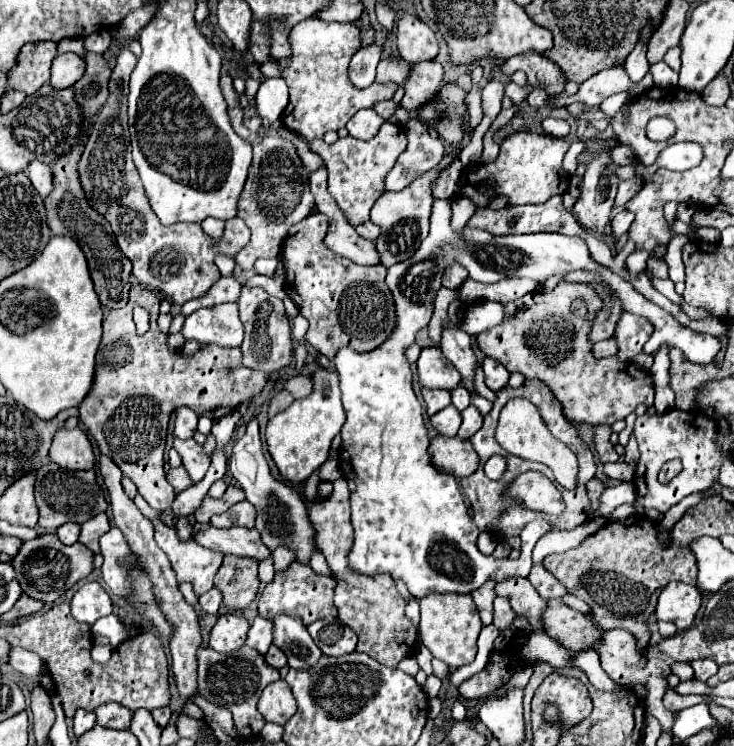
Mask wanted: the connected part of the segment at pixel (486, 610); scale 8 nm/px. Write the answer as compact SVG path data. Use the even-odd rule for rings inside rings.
M487 581L481 589L473 591L473 601L479 609L479 617L483 621L483 625L491 625L493 619L493 599L495 599L495 583Z

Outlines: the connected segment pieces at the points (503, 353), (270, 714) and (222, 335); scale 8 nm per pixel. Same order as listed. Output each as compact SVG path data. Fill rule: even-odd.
M561 281L555 289L541 293L541 291L531 291L525 297L513 301L513 303L505 303L505 319L501 325L483 331L477 335L477 345L479 349L503 363L507 367L507 371L511 373L521 373L525 379L539 379L543 381L551 393L555 395L555 399L561 405L561 411L565 415L565 419L569 419L571 423L591 423L591 425L611 425L619 419L625 419L629 413L635 411L637 405L645 403L645 405L653 405L653 379L649 371L639 369L635 363L631 361L617 361L617 357L603 357L603 359L595 359L591 355L591 341L589 341L589 325L593 325L593 317L597 317L599 309L603 307L603 299L595 293L595 289L587 283L567 283ZM575 297L583 297L589 303L589 311L587 317L575 317L569 309L569 303Z
M279 679L265 687L265 691L261 693L261 699L257 703L257 709L265 717L265 721L285 725L285 721L295 715L297 705L295 705L295 697L293 697L289 685L283 679Z
M221 303L221 305L215 305L211 309L199 309L199 311L191 313L185 319L183 335L185 335L185 339L197 339L201 345L215 343L221 347L239 347L243 341L243 325L239 321L237 305L235 303Z

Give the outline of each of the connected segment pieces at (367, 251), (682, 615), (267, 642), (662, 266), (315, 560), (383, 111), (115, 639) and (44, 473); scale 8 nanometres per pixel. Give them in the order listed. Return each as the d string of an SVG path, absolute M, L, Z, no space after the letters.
M325 167L311 173L311 193L317 201L317 211L329 217L329 233L325 237L327 247L359 265L379 265L379 255L377 255L377 247L373 245L373 241L363 239L355 231L355 227L349 225L347 217L341 213L333 197L327 193L327 169Z
M673 581L661 591L655 615L659 621L671 621L677 625L679 631L683 631L693 625L699 607L701 607L699 591L693 589L693 585Z
M255 617L255 621L251 623L251 629L249 629L249 635L247 635L247 645L257 649L261 655L265 655L273 641L271 627L273 627L271 621L267 621L263 617Z
M650 258L647 261L647 271L650 271L656 277L660 279L667 279L668 276L668 266L664 259Z
M316 551L315 553L313 553L309 564L315 572L333 577L333 573L331 573L331 570L327 565L326 559L320 551Z
M389 99L389 101L379 101L379 103L373 105L373 109L385 120L388 120L394 114L396 107L397 103L395 103L393 99Z
M109 615L109 617L99 619L91 629L93 629L93 633L97 633L97 635L109 637L109 641L111 641L113 647L117 647L117 645L119 645L121 641L125 641L125 639L131 639L131 637L137 637L137 635L139 635L137 629L127 631L125 625L117 619L117 615Z
M45 461L37 473L35 483L35 499L39 507L39 527L43 529L57 529L67 521L73 523L85 523L89 517L95 517L97 513L107 511L107 501L103 495L103 489L97 485L95 471L67 471L59 465Z

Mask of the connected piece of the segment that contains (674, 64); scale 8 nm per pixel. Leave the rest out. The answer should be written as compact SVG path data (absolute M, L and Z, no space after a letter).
M677 45L677 47L673 47L673 49L669 49L669 51L665 53L663 61L665 61L673 71L679 71L679 69L681 69L681 59L679 59L679 55L681 55L681 47Z

